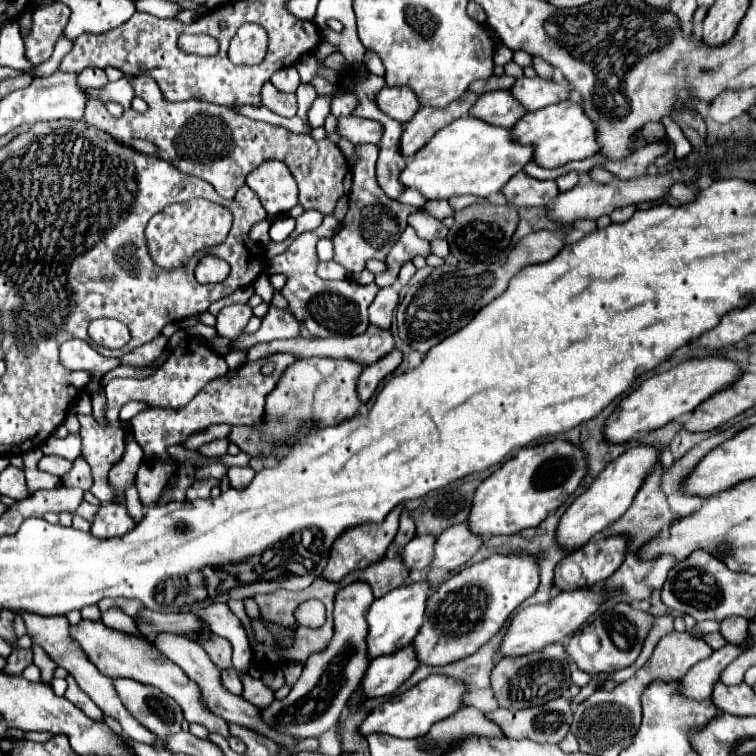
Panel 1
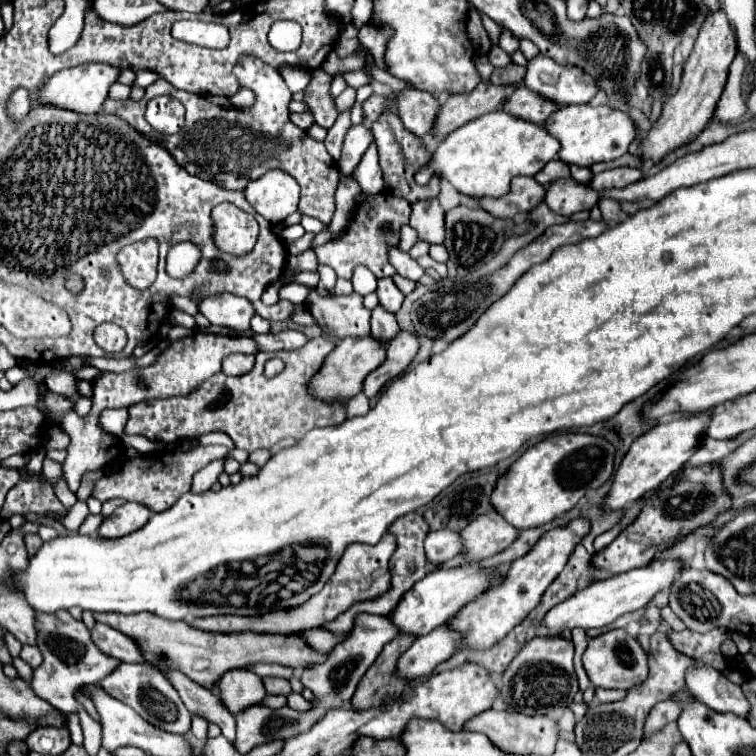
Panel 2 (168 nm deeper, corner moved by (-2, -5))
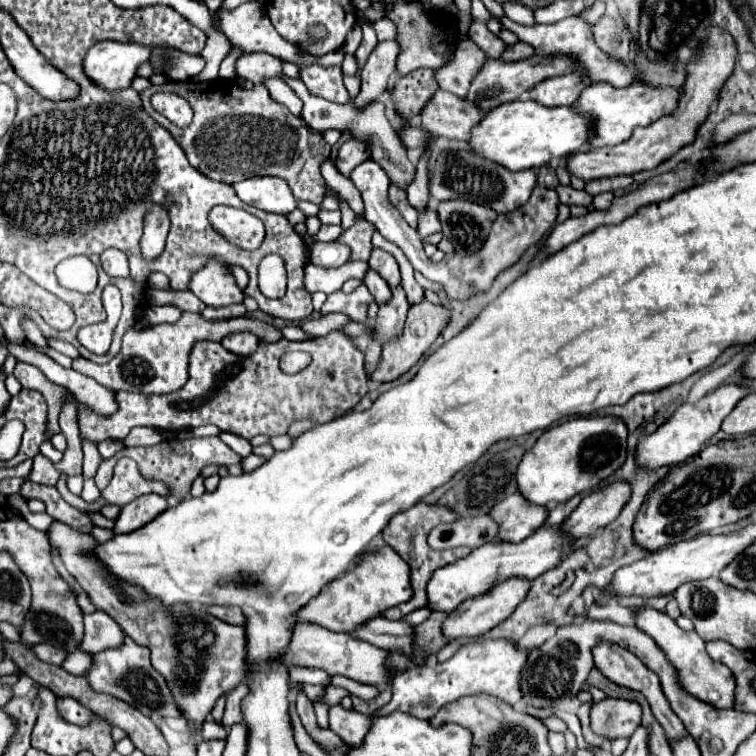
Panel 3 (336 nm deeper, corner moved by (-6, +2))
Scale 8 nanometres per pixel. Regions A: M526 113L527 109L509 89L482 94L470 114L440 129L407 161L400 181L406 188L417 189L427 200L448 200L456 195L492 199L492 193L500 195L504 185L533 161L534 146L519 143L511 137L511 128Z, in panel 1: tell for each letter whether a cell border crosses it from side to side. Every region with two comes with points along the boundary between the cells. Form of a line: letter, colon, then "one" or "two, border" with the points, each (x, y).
A: two, border (469, 114), (492, 124), (510, 128)

